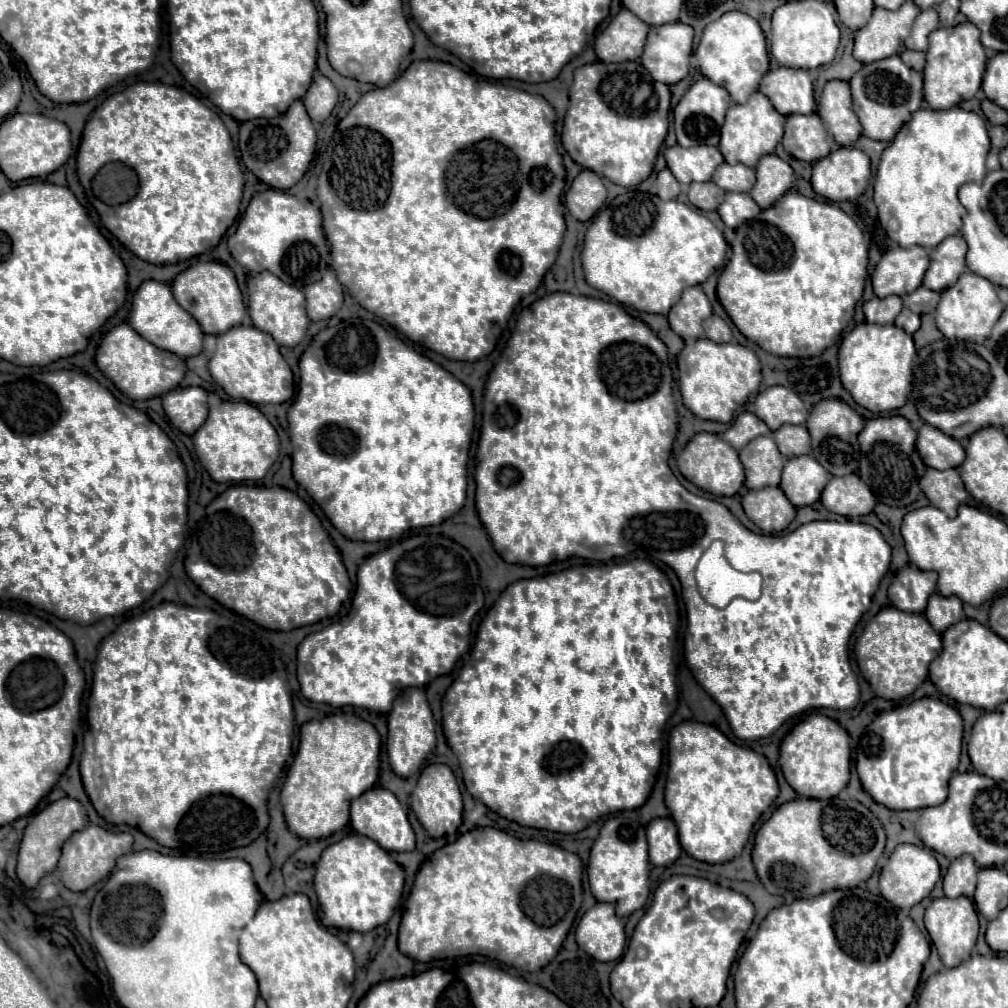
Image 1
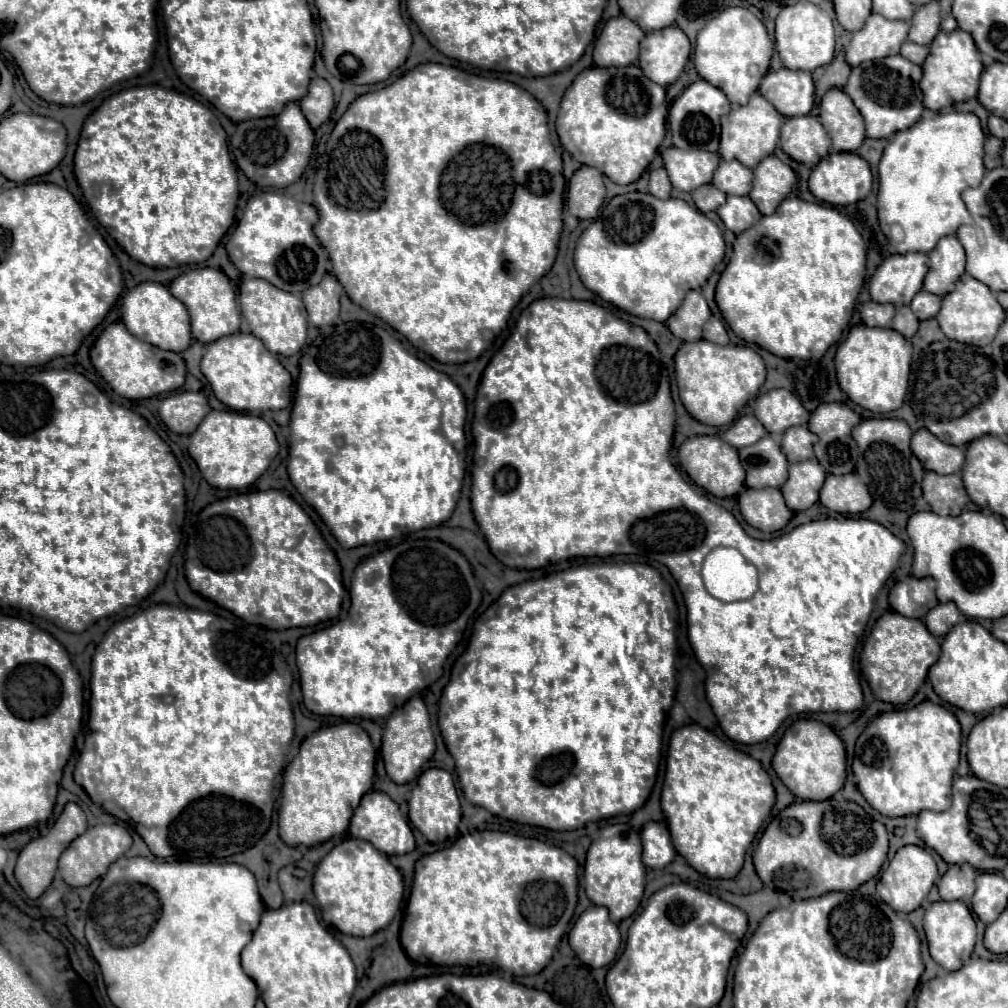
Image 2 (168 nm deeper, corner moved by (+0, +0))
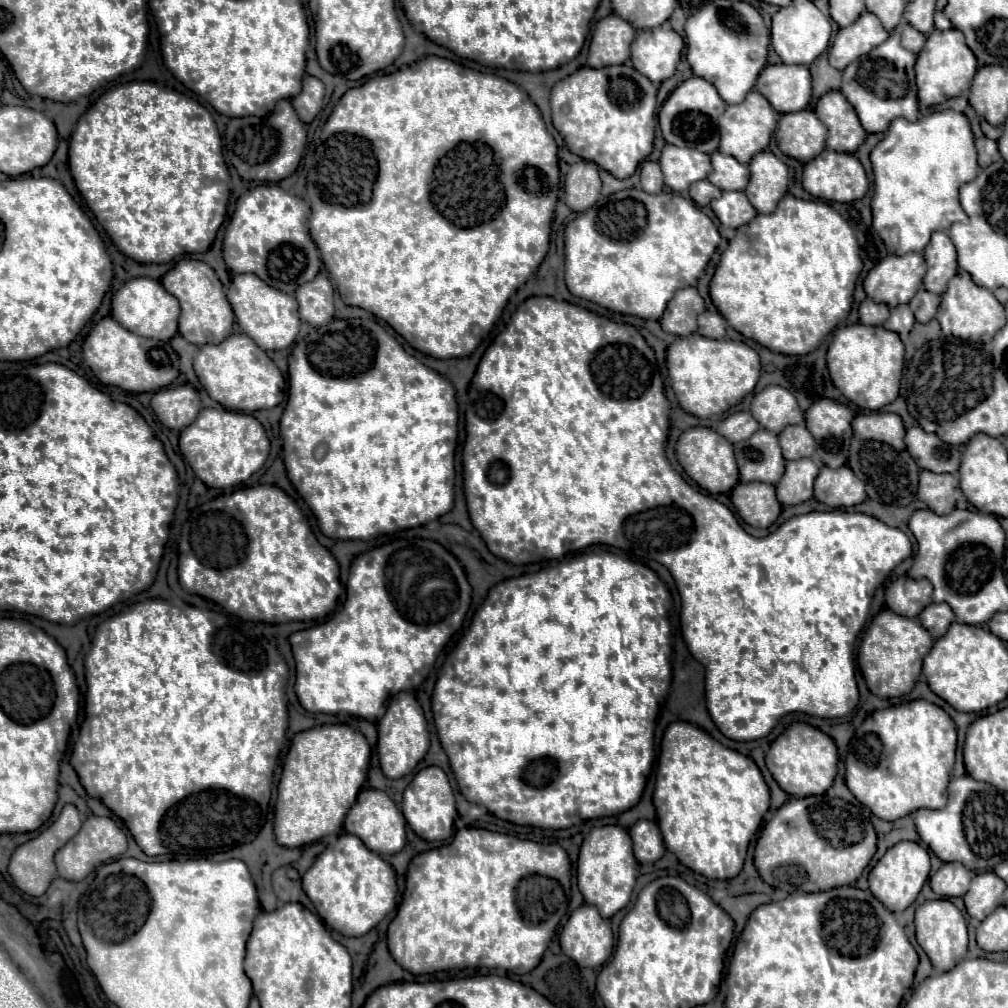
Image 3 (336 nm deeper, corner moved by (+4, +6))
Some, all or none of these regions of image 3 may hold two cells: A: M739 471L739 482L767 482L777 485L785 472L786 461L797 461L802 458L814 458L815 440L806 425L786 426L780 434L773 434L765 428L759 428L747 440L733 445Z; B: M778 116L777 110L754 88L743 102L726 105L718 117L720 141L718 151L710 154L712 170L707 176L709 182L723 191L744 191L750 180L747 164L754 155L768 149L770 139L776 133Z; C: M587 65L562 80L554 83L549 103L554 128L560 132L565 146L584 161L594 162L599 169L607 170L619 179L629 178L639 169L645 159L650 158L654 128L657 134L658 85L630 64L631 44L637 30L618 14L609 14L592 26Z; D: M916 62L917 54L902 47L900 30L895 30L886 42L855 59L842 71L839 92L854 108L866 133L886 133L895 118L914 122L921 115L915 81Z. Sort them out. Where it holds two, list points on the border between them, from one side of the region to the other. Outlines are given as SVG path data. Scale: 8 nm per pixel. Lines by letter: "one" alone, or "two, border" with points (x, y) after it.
A: two, border (777, 435), (781, 454), (787, 460)
B: two, border (718, 151), (733, 155), (746, 165)
C: two, border (629, 62), (605, 66), (587, 65)
D: one

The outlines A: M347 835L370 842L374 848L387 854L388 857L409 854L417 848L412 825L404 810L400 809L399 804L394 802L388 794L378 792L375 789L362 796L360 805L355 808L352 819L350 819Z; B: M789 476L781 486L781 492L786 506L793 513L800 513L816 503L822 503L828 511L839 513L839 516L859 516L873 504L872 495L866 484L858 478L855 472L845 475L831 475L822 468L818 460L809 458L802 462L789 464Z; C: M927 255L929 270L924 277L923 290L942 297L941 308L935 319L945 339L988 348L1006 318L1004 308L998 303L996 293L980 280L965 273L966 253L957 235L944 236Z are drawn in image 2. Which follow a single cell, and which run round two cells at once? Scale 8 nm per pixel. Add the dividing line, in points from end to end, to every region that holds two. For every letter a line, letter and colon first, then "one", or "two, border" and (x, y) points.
A: one
B: two, border (827, 474), (818, 492), (819, 502)
C: two, border (964, 272), (956, 280), (953, 290), (947, 292), (942, 297)

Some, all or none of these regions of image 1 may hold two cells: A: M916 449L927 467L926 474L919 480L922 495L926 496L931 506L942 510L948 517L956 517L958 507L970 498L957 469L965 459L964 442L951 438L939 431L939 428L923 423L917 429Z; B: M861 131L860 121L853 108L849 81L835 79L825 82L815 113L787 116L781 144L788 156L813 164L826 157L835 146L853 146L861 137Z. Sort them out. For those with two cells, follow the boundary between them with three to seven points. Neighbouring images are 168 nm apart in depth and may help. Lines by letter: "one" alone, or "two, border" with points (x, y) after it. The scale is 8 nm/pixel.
A: two, border (927, 467), (934, 467), (936, 469), (956, 468)
B: two, border (816, 112), (826, 129), (836, 145)

